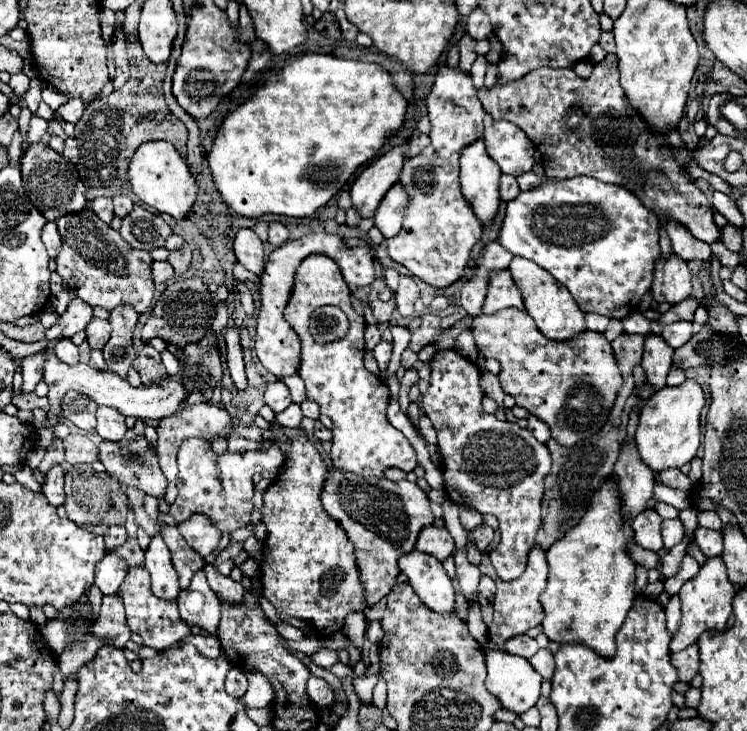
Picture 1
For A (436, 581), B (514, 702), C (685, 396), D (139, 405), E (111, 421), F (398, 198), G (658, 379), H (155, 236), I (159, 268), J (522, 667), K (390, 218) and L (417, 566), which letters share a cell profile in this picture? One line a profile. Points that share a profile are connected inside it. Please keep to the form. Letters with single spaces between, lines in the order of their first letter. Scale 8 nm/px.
A L
B J
C
D
E
F K
G
H
I

